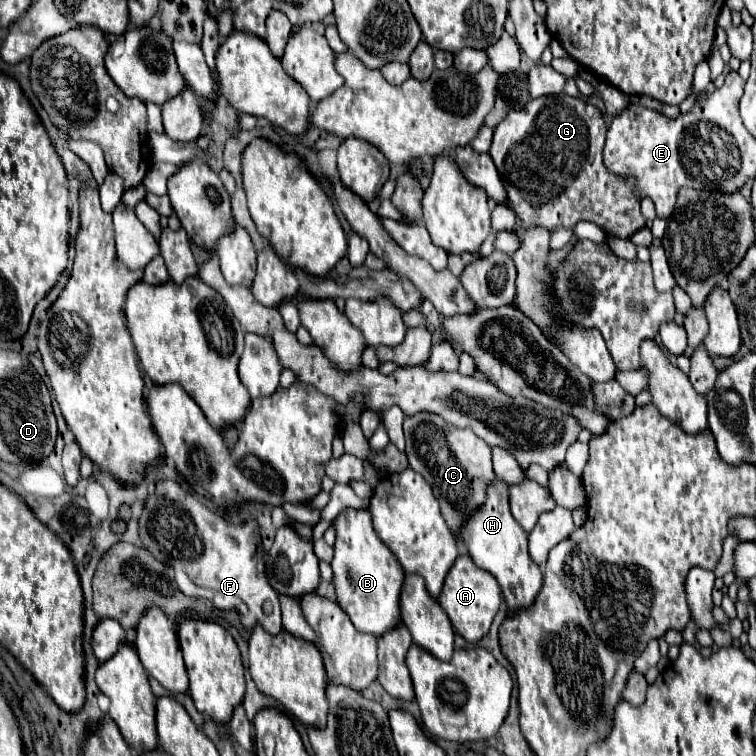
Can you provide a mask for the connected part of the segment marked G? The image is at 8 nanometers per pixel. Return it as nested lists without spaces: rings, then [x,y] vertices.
[[[567,94],[535,98],[525,104],[523,110],[513,110],[499,122],[489,154],[493,156],[497,170],[501,170],[501,178],[509,190],[509,202],[513,202],[511,210],[521,218],[521,226],[543,226],[553,232],[557,226],[573,228],[577,222],[587,220],[621,238],[629,238],[635,230],[645,226],[647,220],[641,214],[641,198],[637,196],[635,178],[617,176],[609,172],[603,162],[601,152],[605,134],[607,126],[603,112],[591,102],[571,98]]]

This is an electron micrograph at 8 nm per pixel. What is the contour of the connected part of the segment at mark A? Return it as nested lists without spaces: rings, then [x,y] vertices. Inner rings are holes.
[[[459,556],[445,578],[439,604],[447,612],[457,634],[461,634],[467,642],[479,642],[489,632],[489,626],[501,606],[501,590],[487,570],[477,568],[469,556]]]

